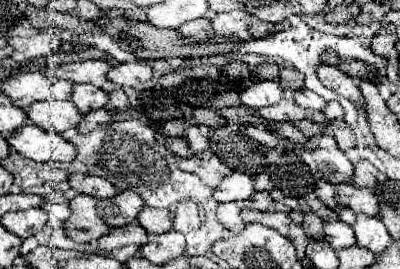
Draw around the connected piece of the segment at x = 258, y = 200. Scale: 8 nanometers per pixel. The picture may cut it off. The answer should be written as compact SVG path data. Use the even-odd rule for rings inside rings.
M267 191L255 192L255 194L251 196L249 200L244 201L246 208L256 209L261 212L268 211L272 207L273 203L274 201L270 193Z

